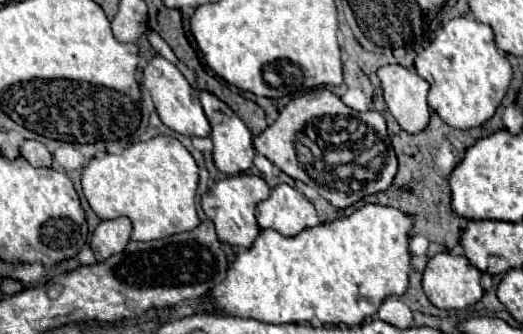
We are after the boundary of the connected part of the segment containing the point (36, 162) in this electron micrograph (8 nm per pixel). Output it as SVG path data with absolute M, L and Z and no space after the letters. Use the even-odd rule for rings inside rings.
M25 140L23 146L21 146L21 156L35 168L51 166L49 150L41 142L37 142L37 140Z

